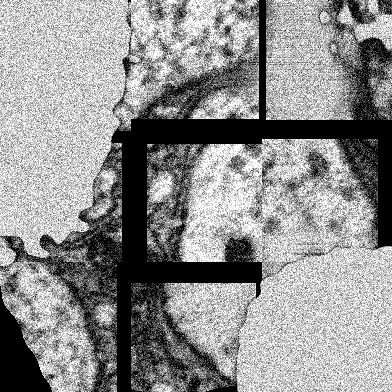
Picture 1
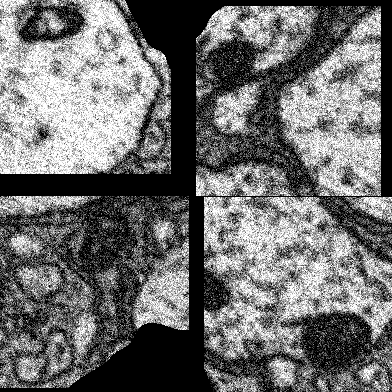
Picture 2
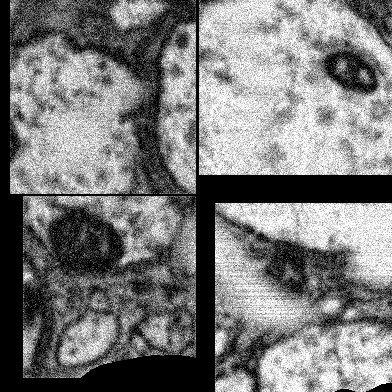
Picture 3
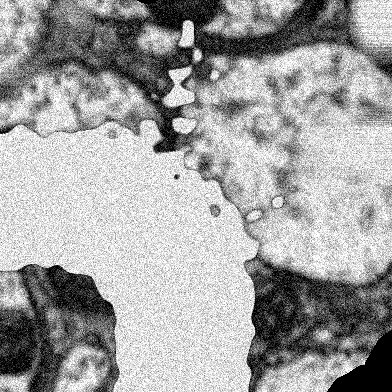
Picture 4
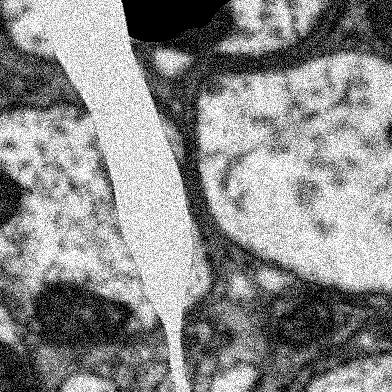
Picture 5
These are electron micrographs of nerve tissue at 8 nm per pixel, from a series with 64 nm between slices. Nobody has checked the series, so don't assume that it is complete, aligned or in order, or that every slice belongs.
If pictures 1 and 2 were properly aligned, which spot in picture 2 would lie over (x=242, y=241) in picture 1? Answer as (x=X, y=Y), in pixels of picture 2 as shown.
(x=30, y=131)

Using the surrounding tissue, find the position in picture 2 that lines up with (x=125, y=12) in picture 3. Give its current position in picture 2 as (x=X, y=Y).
(x=232, y=112)

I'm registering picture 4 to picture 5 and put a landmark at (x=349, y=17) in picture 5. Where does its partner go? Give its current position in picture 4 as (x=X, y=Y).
(x=337, y=10)

